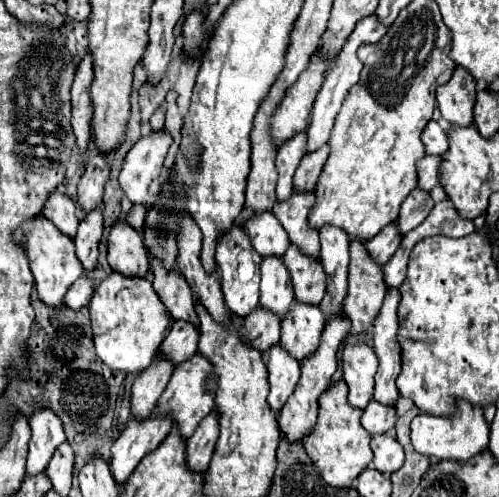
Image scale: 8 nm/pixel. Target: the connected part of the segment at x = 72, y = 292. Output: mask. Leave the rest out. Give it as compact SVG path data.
M81 276L67 292L65 296L65 306L69 306L71 310L79 310L83 306L89 304L89 300L93 298L93 292L95 292L95 286L93 286L93 280L89 276Z

